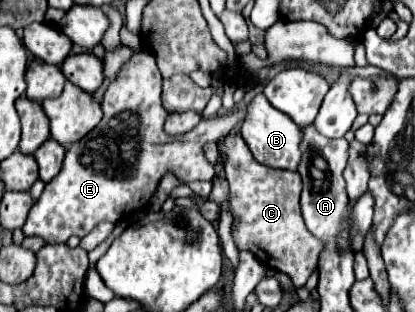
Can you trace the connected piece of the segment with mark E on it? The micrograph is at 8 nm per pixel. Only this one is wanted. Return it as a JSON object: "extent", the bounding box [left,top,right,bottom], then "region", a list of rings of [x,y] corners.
{"extent":[22,51,246,243],"region":[[[148,51],[134,53],[104,93],[104,117],[98,127],[68,149],[64,169],[44,187],[40,199],[32,205],[22,227],[26,237],[38,235],[46,243],[66,243],[72,235],[88,235],[92,227],[102,221],[118,223],[128,213],[149,204],[150,197],[156,193],[168,171],[184,183],[214,179],[214,167],[204,157],[202,147],[208,141],[218,141],[222,135],[228,135],[236,123],[244,121],[246,111],[234,109],[222,117],[202,119],[198,127],[186,135],[172,137],[164,131],[168,111],[160,103],[160,91],[162,75],[156,67],[154,55]]]}

